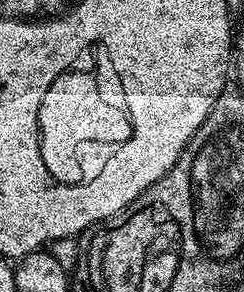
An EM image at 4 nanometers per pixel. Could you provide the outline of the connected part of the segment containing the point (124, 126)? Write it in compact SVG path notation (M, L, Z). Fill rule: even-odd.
M103 69L100 72L56 79L44 106L41 106L43 116L39 125L39 136L42 141L43 161L51 163L53 174L61 174L65 182L71 186L91 184L91 180L96 180L100 174L109 171L111 163L114 161L114 159L112 160L113 154L120 155L125 142L131 140L133 135L131 123L125 119L123 114L119 114L119 112L131 112L131 107L128 106L126 99L117 102L117 98L69 98L69 94L73 94L73 90L77 90L77 86L81 86L81 90L85 90L85 86L89 86L89 82L93 82L93 90L97 90L97 94L101 94L101 90L105 90L105 94L109 94L109 90L113 90L113 94L121 94L120 82L116 74Z

